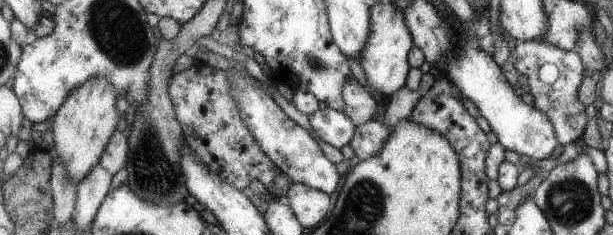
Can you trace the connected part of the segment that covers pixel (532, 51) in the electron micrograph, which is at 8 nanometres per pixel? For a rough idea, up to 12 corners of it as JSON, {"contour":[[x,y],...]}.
{"contour":[[536,40],[510,54],[561,146],[588,119],[579,55]]}

